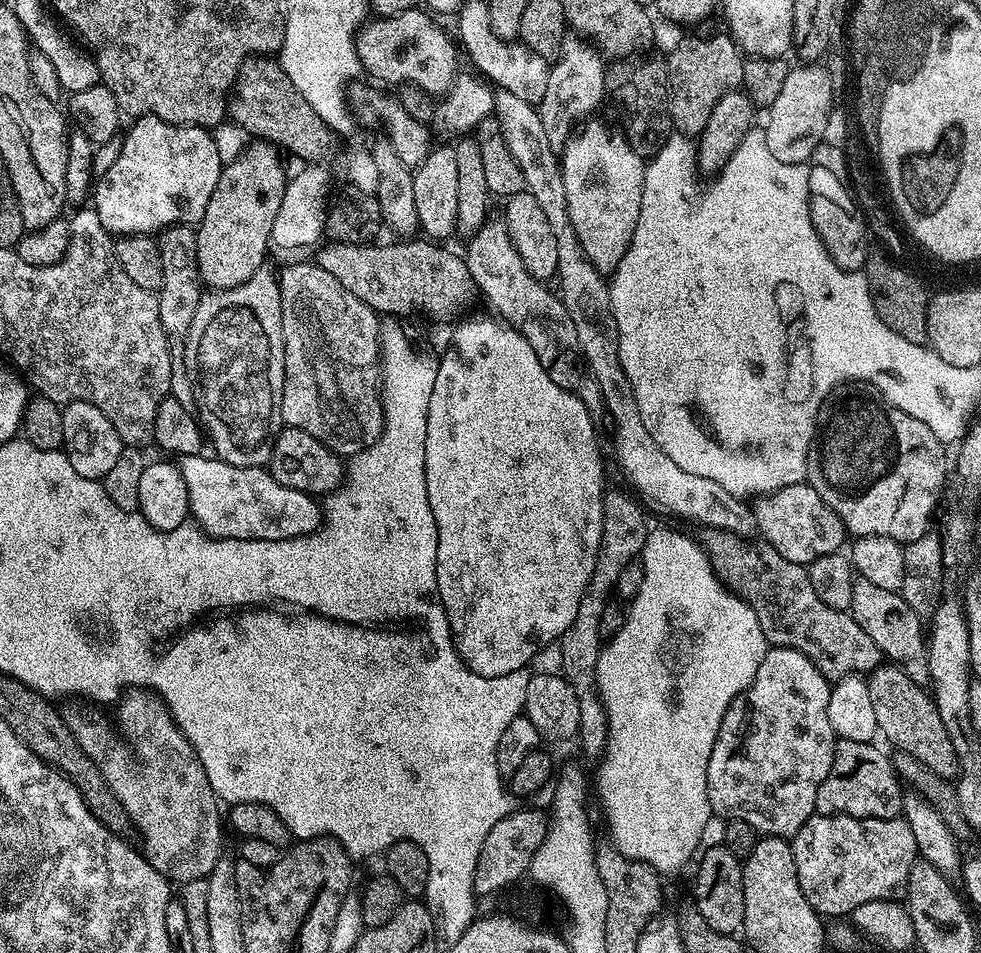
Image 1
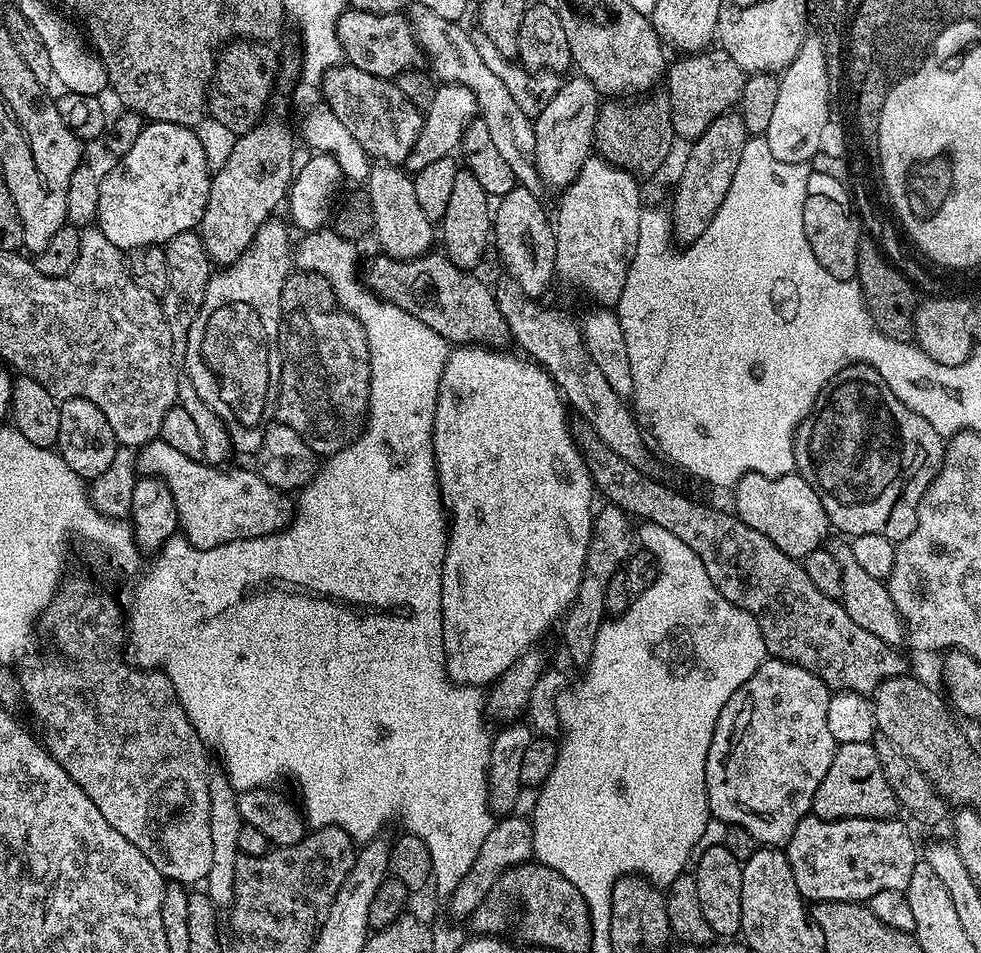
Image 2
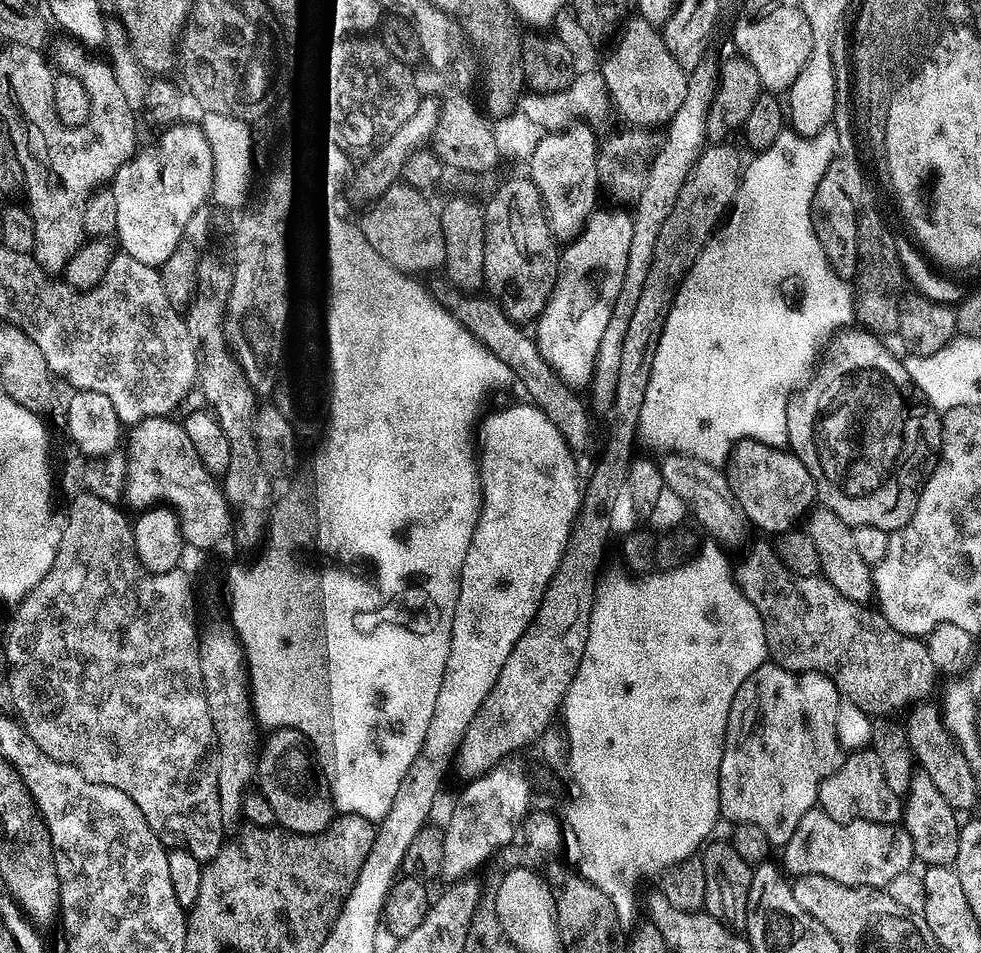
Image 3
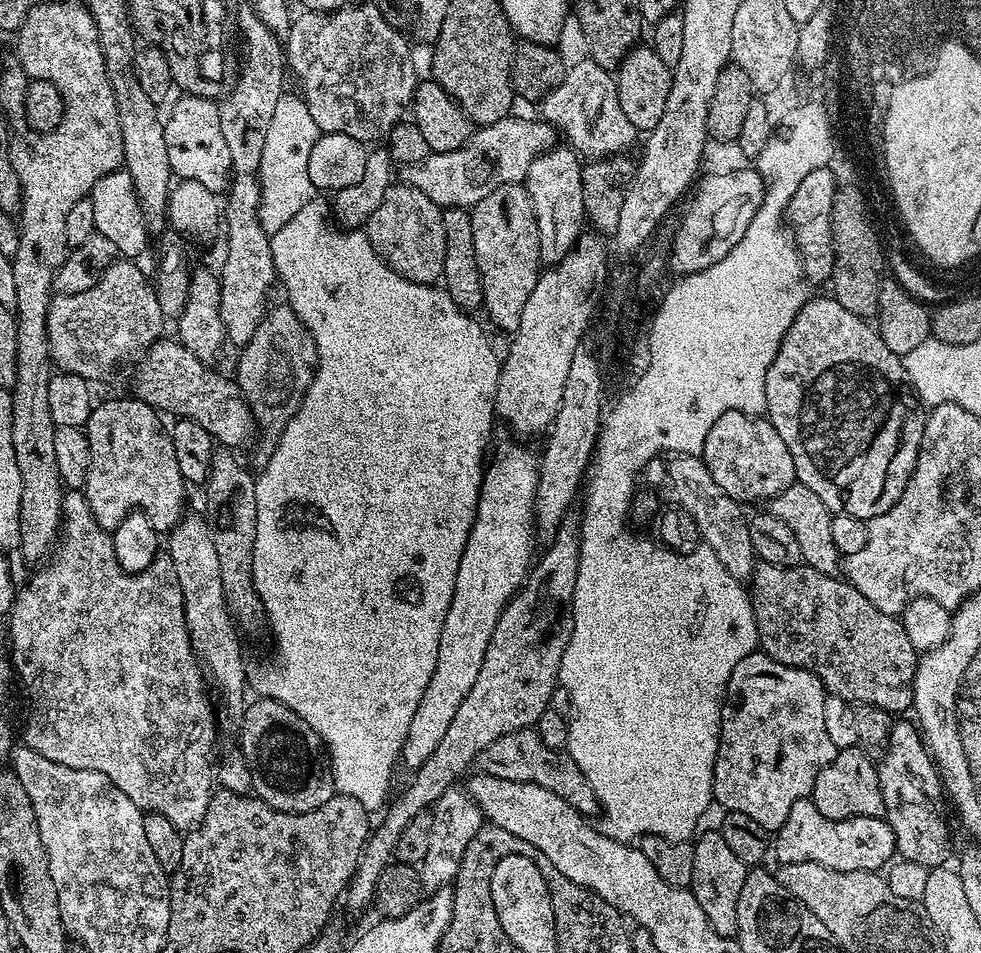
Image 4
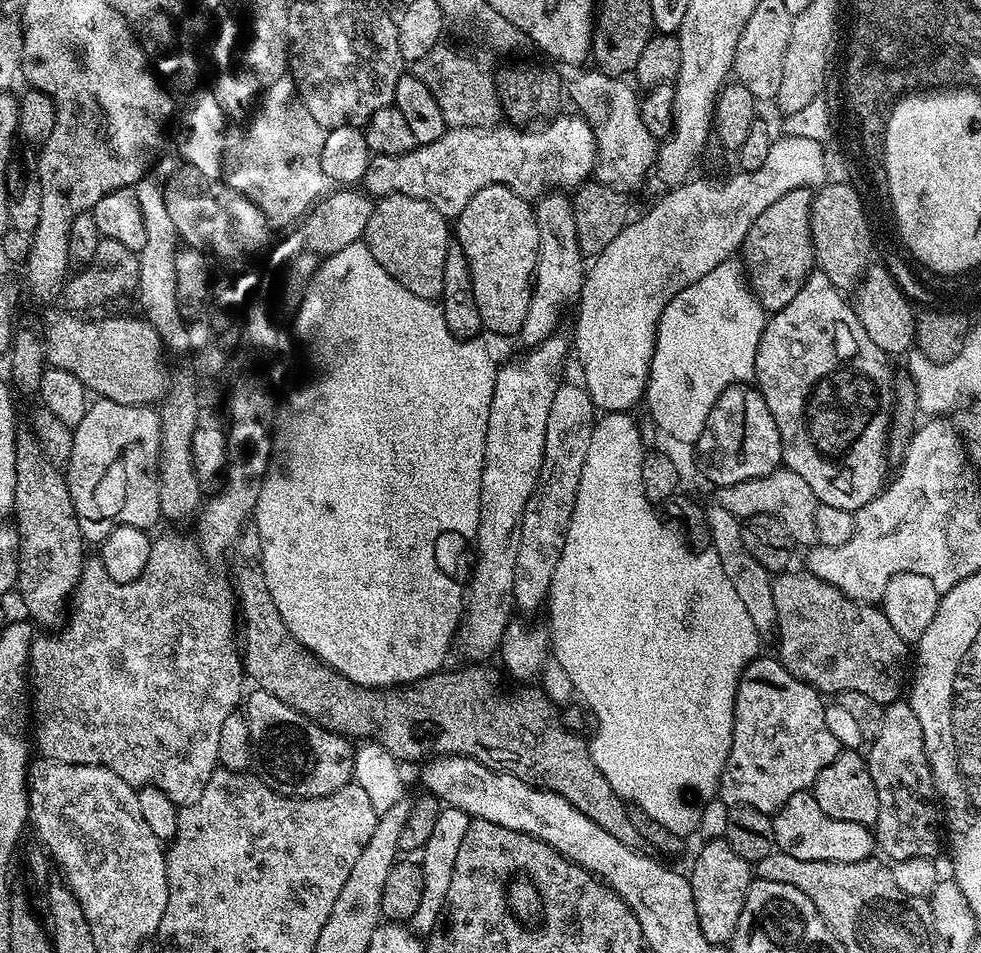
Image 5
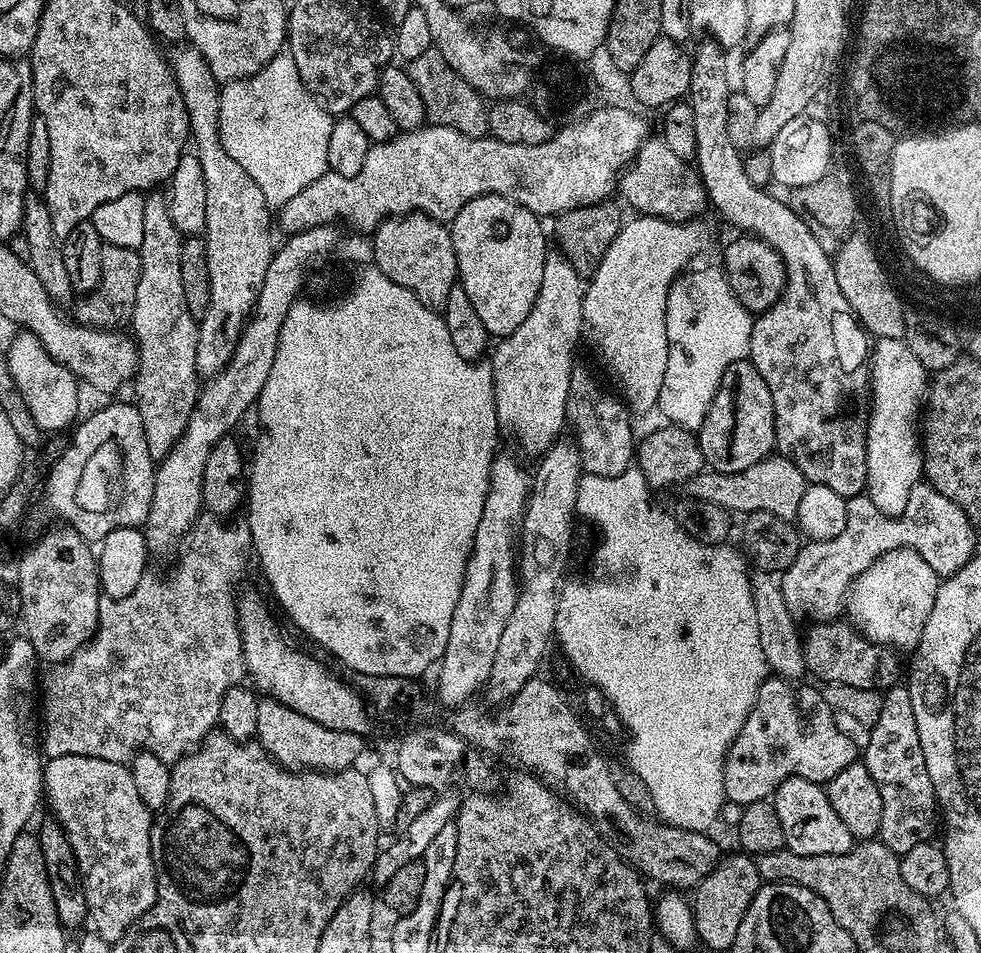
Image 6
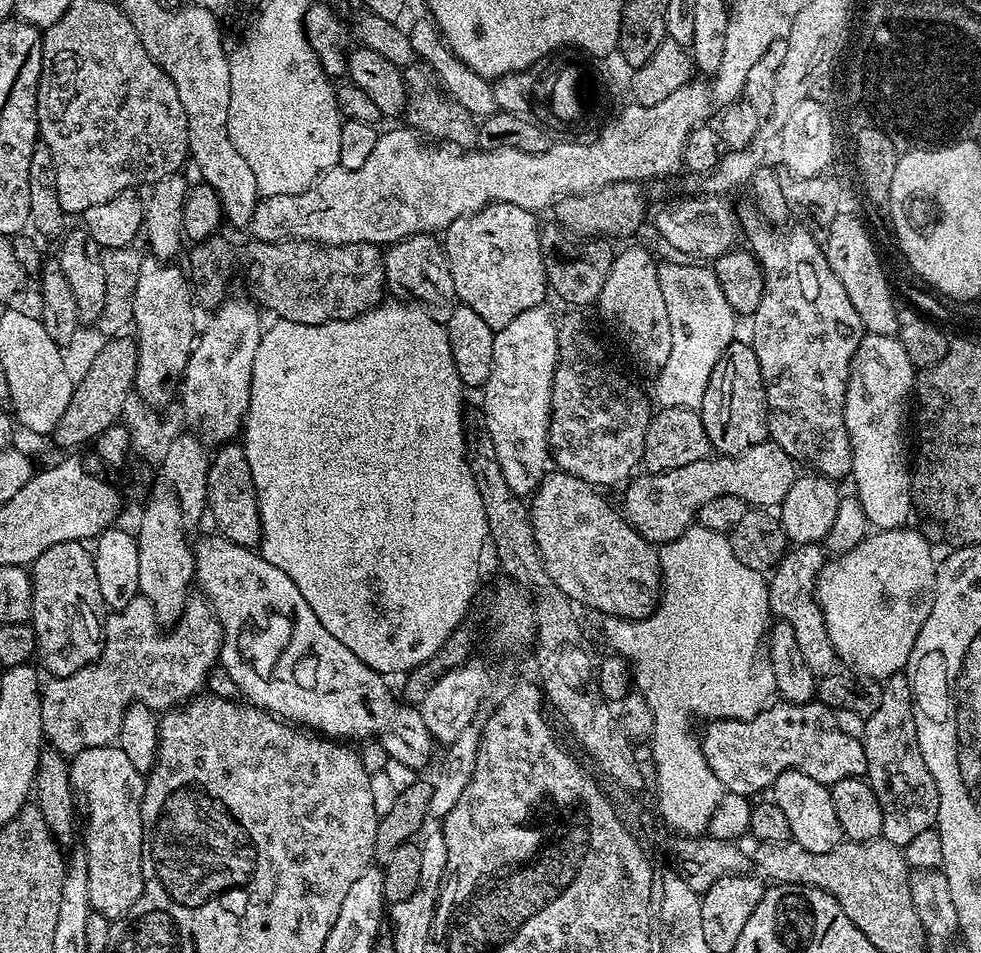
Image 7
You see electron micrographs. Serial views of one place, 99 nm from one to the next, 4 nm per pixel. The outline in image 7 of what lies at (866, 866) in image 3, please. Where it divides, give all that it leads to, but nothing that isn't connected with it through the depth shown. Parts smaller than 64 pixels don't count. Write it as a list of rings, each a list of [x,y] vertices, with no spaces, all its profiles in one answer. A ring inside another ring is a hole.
[[[793,768],[786,769],[772,783],[770,789],[772,803],[786,814],[786,822],[790,826],[790,839],[802,850],[810,850],[810,854],[826,854],[834,850],[845,839],[842,826],[838,826],[838,814],[834,814],[834,798],[829,785],[814,782],[810,774],[802,774]]]

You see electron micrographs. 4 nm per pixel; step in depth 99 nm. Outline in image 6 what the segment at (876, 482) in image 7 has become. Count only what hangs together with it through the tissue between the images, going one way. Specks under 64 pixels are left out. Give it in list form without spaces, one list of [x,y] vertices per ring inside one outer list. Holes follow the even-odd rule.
[[[901,338],[899,340],[882,340],[877,339],[870,348],[870,407],[868,409],[868,437],[866,438],[866,478],[868,479],[868,487],[866,495],[870,498],[870,502],[874,502],[874,506],[878,506],[878,510],[882,510],[882,514],[887,516],[900,516],[902,510],[906,510],[906,502],[910,502],[910,490],[914,490],[914,486],[921,483],[922,473],[924,470],[924,457],[921,449],[918,447],[918,425],[922,420],[922,405],[926,400],[926,393],[930,383],[930,373],[924,369],[922,362],[918,362],[918,357],[910,351],[910,346],[906,346],[906,342]]]

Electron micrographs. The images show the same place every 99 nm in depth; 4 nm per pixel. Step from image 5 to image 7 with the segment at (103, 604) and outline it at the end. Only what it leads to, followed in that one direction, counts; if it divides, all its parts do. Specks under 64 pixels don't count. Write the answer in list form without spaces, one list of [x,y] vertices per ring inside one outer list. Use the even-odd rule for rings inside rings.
[[[136,596],[130,606],[113,611],[105,619],[104,649],[93,664],[87,664],[69,676],[49,679],[43,685],[40,705],[47,743],[65,758],[71,758],[87,748],[107,748],[117,739],[123,714],[132,703],[142,703],[153,710],[171,710],[187,704],[205,691],[208,676],[220,659],[222,641],[224,636],[220,632],[220,623],[216,621],[207,600],[189,599],[184,613],[180,615],[180,623],[162,630],[151,602],[145,596]]]

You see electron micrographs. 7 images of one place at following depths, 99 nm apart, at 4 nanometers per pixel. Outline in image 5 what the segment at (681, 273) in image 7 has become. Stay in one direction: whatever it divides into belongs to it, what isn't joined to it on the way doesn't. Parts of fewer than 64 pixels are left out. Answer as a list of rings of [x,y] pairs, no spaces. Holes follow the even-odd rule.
[[[731,258],[722,262],[720,266],[715,266],[710,274],[706,274],[704,278],[699,278],[698,282],[687,286],[681,293],[665,308],[665,312],[660,319],[660,325],[656,331],[656,349],[652,355],[652,369],[648,375],[648,391],[646,393],[646,405],[648,404],[648,412],[652,415],[652,420],[665,432],[668,436],[673,436],[676,440],[688,446],[695,445],[696,439],[702,434],[702,430],[706,426],[706,418],[710,414],[710,410],[714,406],[714,402],[718,402],[718,398],[732,384],[742,384],[751,381],[756,375],[756,355],[758,354],[758,344],[764,333],[764,325],[766,323],[766,313],[762,305],[758,302],[758,298],[752,293],[752,289],[746,279],[746,273],[742,267],[741,261]]]

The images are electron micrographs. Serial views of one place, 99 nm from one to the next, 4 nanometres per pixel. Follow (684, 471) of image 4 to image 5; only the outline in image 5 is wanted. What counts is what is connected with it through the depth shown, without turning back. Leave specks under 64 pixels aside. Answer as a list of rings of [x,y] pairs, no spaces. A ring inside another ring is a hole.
[[[718,502],[713,503],[712,507],[709,505],[705,512],[710,526],[712,550],[718,554],[719,561],[722,562],[722,570],[733,583],[738,598],[741,599],[751,621],[754,622],[754,628],[762,638],[771,637],[775,633],[777,624],[771,573],[746,549],[743,523],[739,517],[730,514]]]

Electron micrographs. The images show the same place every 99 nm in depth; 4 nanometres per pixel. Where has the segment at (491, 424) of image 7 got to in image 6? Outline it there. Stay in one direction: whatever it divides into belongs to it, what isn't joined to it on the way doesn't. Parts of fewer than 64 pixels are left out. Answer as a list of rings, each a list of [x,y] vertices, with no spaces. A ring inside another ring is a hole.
[[[558,250],[549,251],[542,270],[542,286],[538,290],[538,298],[534,298],[534,306],[530,314],[526,314],[526,322],[518,326],[510,335],[503,337],[500,344],[490,356],[492,381],[494,382],[494,402],[496,418],[501,429],[506,433],[513,432],[516,440],[533,458],[539,458],[556,443],[560,432],[565,431],[568,419],[568,395],[570,394],[570,378],[574,371],[572,355],[576,352],[576,343],[581,343],[584,319],[582,318],[582,302],[584,301],[585,281],[581,273],[570,266],[570,262]]]

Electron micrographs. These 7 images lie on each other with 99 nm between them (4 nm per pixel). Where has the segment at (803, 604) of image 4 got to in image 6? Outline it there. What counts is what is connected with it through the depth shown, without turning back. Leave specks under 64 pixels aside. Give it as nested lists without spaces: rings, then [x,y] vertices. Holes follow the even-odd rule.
[[[835,618],[816,622],[807,633],[803,633],[805,666],[824,684],[857,686],[882,692],[893,687],[902,676],[900,660],[895,651],[886,644],[875,644],[857,632],[851,623]],[[844,623],[844,624],[843,624]]]

